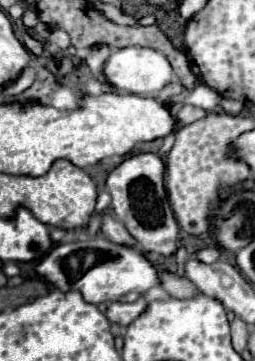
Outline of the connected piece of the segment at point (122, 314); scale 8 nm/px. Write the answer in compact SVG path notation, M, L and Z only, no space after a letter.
M140 296L136 302L128 304L128 302L112 302L108 308L106 308L106 318L114 324L120 324L120 326L128 326L134 318L138 318L142 312L146 310L146 300L144 296Z

